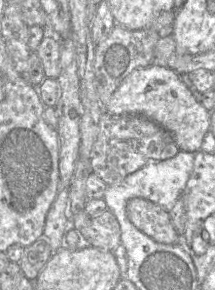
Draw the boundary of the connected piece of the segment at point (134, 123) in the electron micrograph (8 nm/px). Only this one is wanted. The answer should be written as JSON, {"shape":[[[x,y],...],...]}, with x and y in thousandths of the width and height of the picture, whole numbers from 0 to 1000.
{"shape":[[[484,386],[428,507],[419,569],[433,597],[498,641],[521,641],[688,562],[800,545],[833,521],[795,459],[721,417],[656,397]]]}

